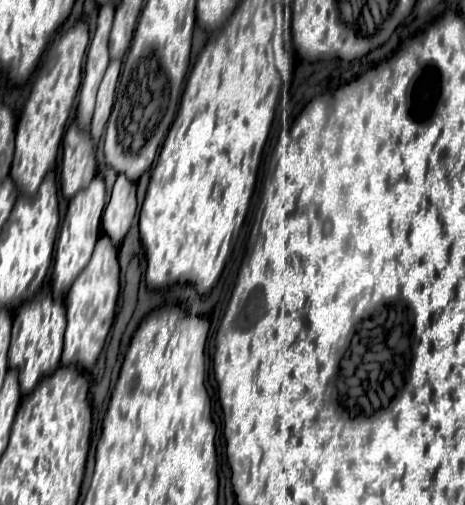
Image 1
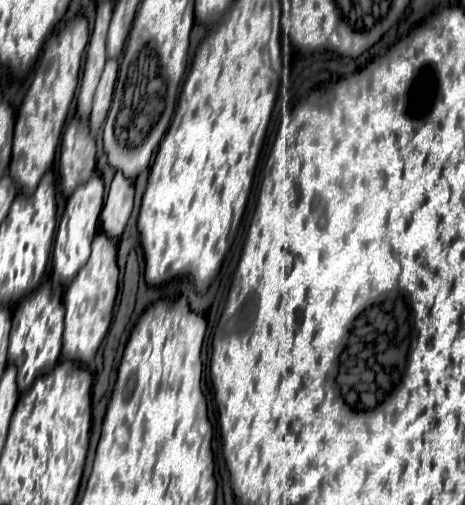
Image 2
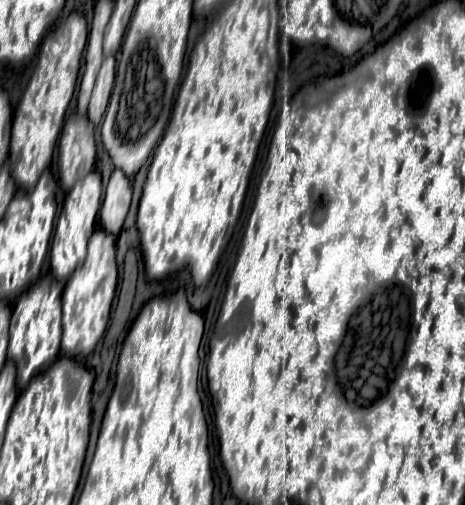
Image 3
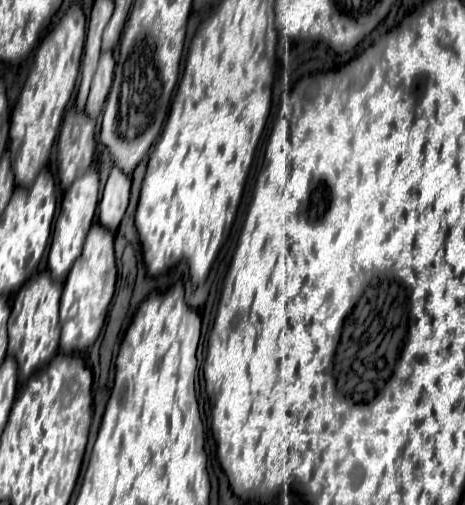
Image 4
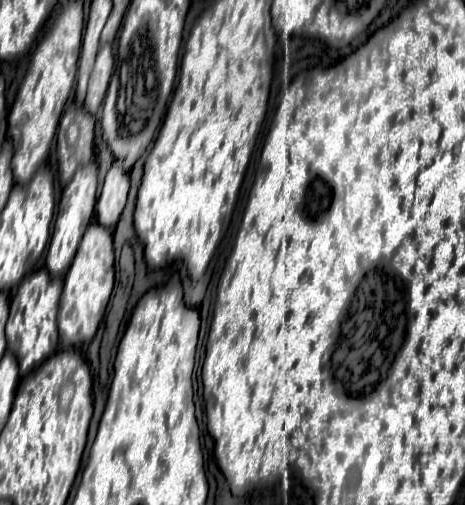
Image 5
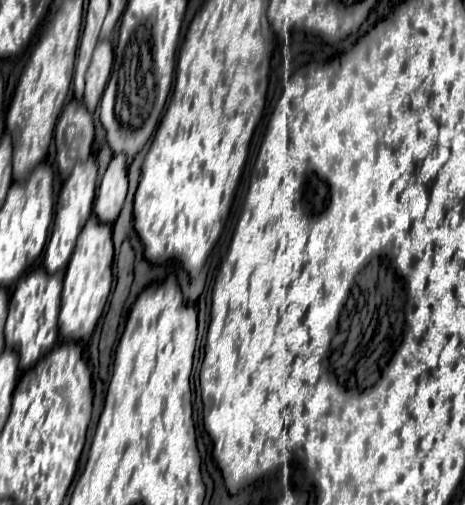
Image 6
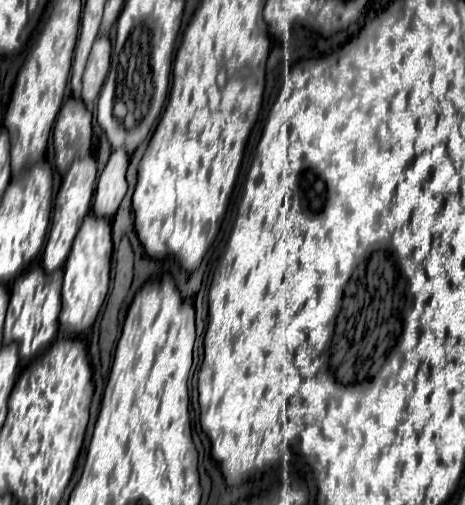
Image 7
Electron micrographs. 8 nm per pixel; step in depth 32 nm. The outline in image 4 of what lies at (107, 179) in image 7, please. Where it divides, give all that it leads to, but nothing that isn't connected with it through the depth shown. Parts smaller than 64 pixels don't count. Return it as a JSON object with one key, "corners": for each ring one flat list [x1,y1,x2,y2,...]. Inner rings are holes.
{"corners":[[112,168,104,186,102,200,98,204,98,222,116,232,130,198,130,176,126,176,120,168]]}

